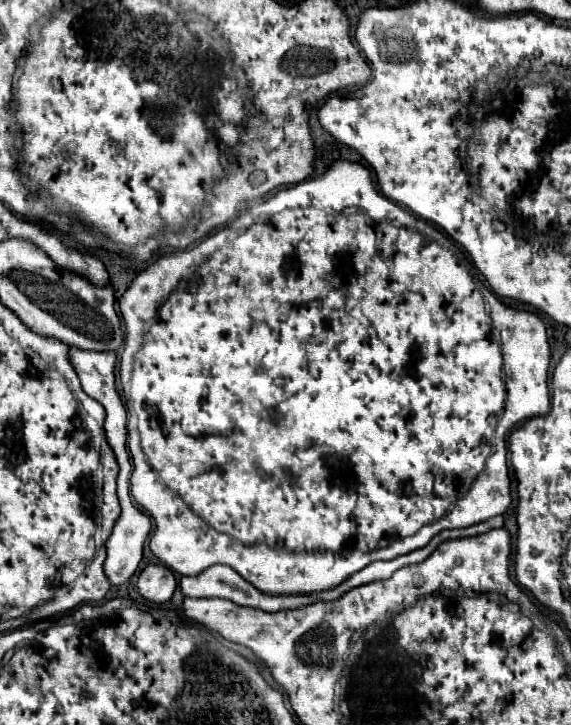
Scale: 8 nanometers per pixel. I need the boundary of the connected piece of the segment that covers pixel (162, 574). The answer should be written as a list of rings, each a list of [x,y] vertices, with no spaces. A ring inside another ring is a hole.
[[[148,564],[138,576],[138,592],[156,604],[168,602],[176,590],[174,574],[160,564]]]

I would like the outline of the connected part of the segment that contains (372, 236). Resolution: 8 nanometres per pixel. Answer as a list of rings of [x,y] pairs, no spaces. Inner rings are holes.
[[[334,162],[322,176],[281,189],[266,204],[244,210],[230,226],[214,234],[214,238],[160,258],[140,272],[120,298],[126,330],[144,328],[128,382],[128,406],[136,414],[128,426],[128,450],[134,464],[130,478],[132,496],[154,518],[156,530],[150,536],[150,550],[170,570],[182,576],[196,576],[212,564],[226,564],[266,594],[310,594],[338,586],[374,560],[392,560],[404,554],[406,546],[398,546],[398,542],[416,532],[418,548],[422,548],[440,530],[484,522],[504,514],[510,506],[506,434],[530,414],[542,416],[550,410],[546,386],[550,346],[546,326],[536,314],[514,310],[492,294],[488,296],[488,314],[484,298],[476,290],[468,270],[454,252],[442,248],[446,236],[420,218],[418,230],[384,222],[396,220],[396,208],[394,202],[374,188],[368,168],[354,162]],[[346,208],[360,208],[360,212],[344,214]]]

